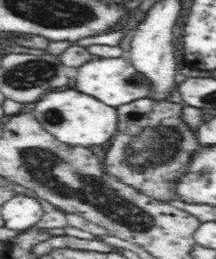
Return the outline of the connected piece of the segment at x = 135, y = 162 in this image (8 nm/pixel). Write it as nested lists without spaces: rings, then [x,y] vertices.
[[[140,98],[116,107],[117,132],[104,156],[104,172],[156,200],[178,200],[178,180],[186,174],[190,157],[200,146],[182,119],[182,103]]]

